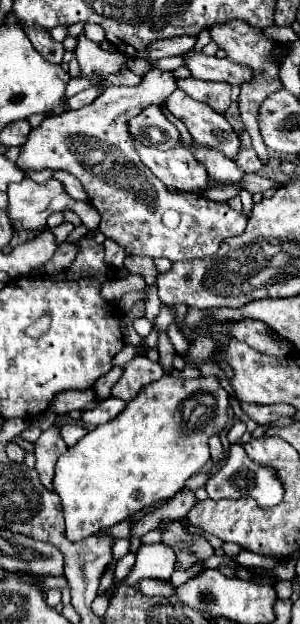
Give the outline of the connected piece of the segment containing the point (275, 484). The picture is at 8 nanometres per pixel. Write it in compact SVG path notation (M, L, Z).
M235 444L229 448L229 456L225 460L225 464L209 478L209 482L205 484L205 490L209 494L209 498L213 500L223 500L223 498L255 498L261 506L275 506L281 502L283 496L283 484L281 480L277 480L277 476L273 476L273 472L269 472L267 468L261 468L259 464L253 464L253 460L245 454L241 444Z

